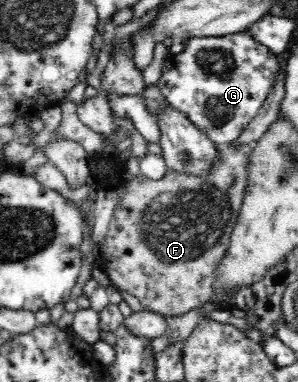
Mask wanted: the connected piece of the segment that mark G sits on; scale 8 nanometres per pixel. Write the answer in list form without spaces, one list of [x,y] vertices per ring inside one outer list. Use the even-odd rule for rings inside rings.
[[[250,33],[220,35],[217,37],[187,38],[184,51],[170,55],[163,64],[162,76],[157,87],[170,106],[186,115],[198,130],[217,144],[233,142],[244,132],[244,129],[258,114],[260,106],[274,84],[274,76],[280,70],[278,55],[274,55],[268,47],[254,41]]]

